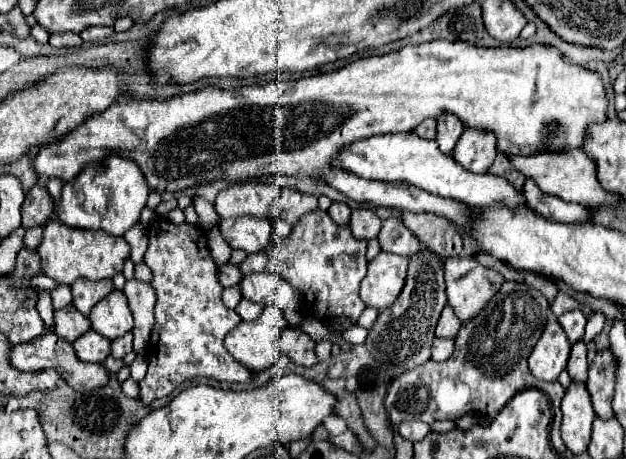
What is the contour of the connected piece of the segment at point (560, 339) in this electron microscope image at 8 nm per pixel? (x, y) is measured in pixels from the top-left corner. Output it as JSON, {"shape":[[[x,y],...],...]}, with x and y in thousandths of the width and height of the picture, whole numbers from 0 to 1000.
{"shape":[[[877,691],[855,760],[845,773],[845,804],[851,821],[864,830],[890,830],[896,804],[906,795],[912,756],[906,756],[906,730],[899,725],[890,691]]]}

